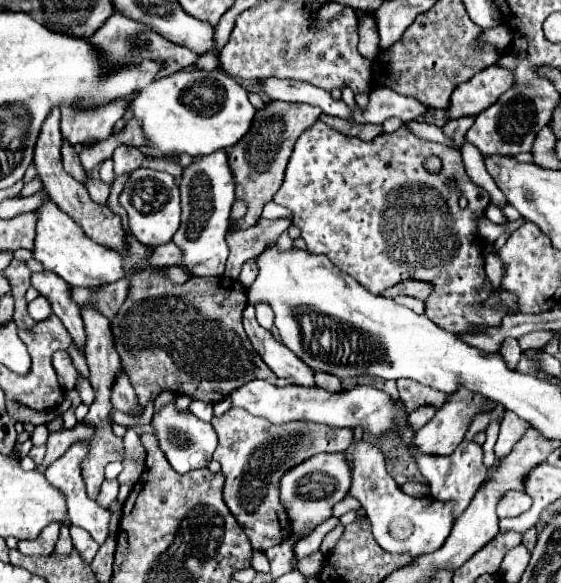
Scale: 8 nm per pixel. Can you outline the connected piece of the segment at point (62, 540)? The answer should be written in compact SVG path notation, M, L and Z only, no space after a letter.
M61 527L61 535L55 545L53 555L69 555L71 551L73 551L73 543L71 543L71 535L69 535L69 527Z

